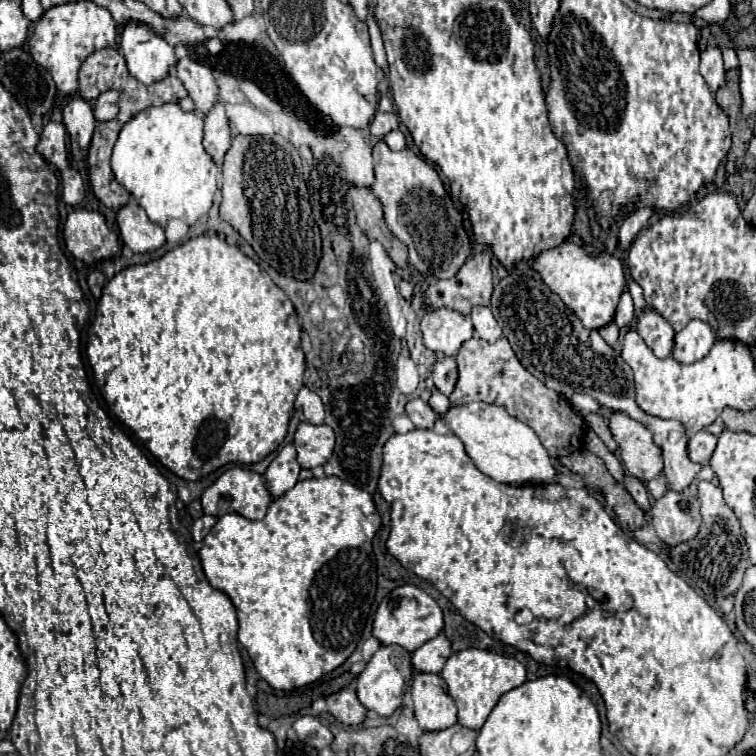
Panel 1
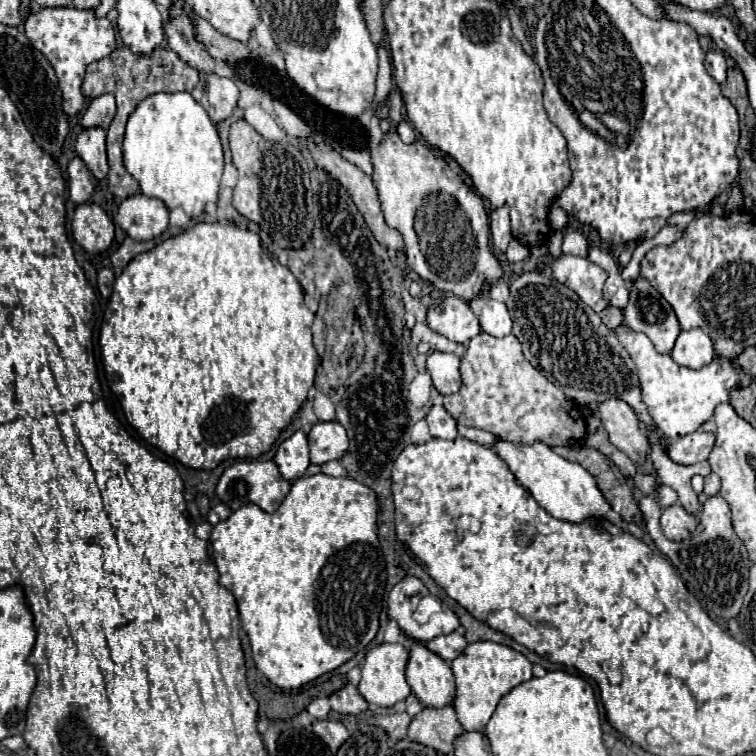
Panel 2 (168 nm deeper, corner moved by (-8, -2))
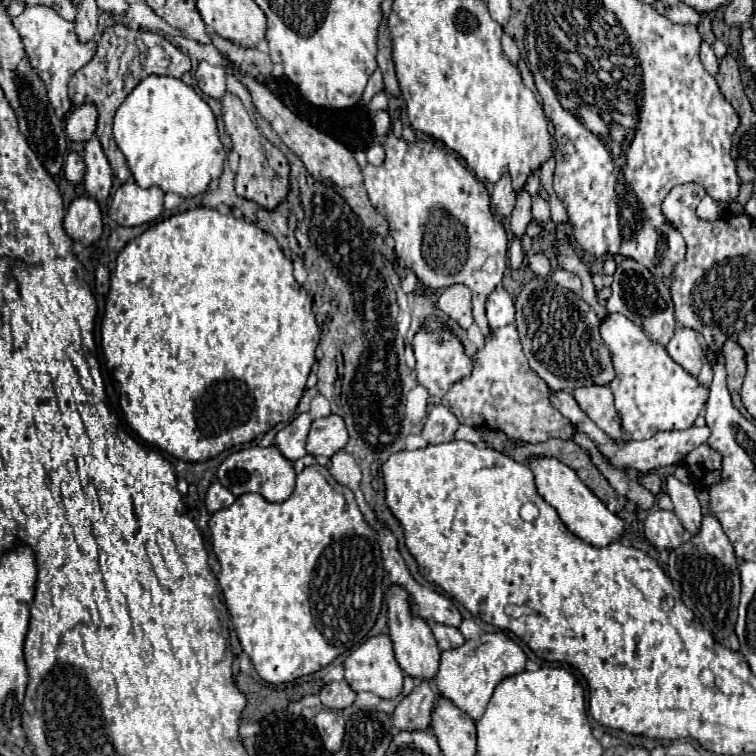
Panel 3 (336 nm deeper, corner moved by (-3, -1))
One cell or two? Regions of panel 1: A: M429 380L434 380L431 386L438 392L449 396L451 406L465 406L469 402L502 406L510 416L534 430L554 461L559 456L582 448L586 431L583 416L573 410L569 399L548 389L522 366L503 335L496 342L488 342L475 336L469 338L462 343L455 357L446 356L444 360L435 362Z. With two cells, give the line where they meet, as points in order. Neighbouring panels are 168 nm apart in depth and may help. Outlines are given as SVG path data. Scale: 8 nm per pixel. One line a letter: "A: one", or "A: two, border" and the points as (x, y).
A: two, border (455, 357), (456, 379), (449, 396)

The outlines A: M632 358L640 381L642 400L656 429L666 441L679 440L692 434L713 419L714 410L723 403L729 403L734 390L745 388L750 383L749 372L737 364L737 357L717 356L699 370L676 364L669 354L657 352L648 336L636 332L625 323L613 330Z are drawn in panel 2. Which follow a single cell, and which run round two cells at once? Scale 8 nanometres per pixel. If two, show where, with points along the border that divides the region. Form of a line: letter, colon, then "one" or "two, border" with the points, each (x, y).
A: one

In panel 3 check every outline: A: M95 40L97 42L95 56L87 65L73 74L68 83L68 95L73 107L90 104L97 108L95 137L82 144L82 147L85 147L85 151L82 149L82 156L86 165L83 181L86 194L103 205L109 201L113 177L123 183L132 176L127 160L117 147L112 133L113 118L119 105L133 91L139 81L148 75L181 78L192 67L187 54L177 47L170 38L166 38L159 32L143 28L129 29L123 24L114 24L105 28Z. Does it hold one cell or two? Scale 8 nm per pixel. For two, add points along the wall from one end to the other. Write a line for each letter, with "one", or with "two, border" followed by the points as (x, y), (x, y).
A: two, border (95, 136), (100, 143), (114, 176)

